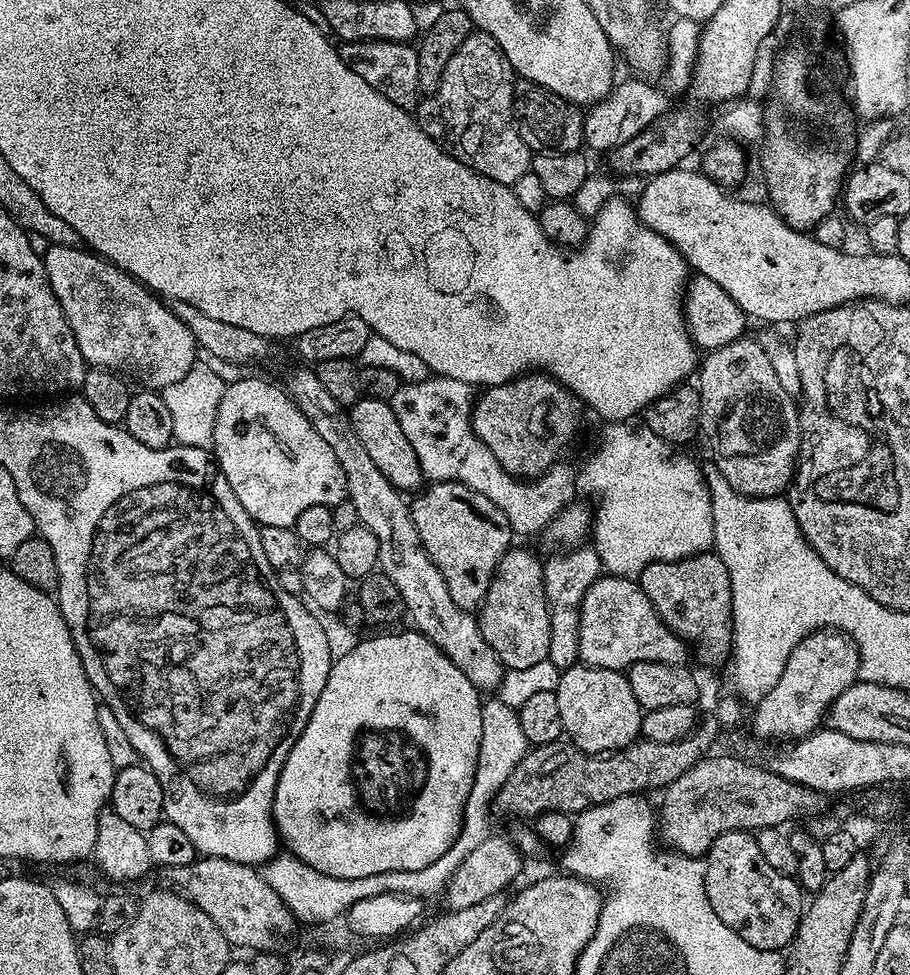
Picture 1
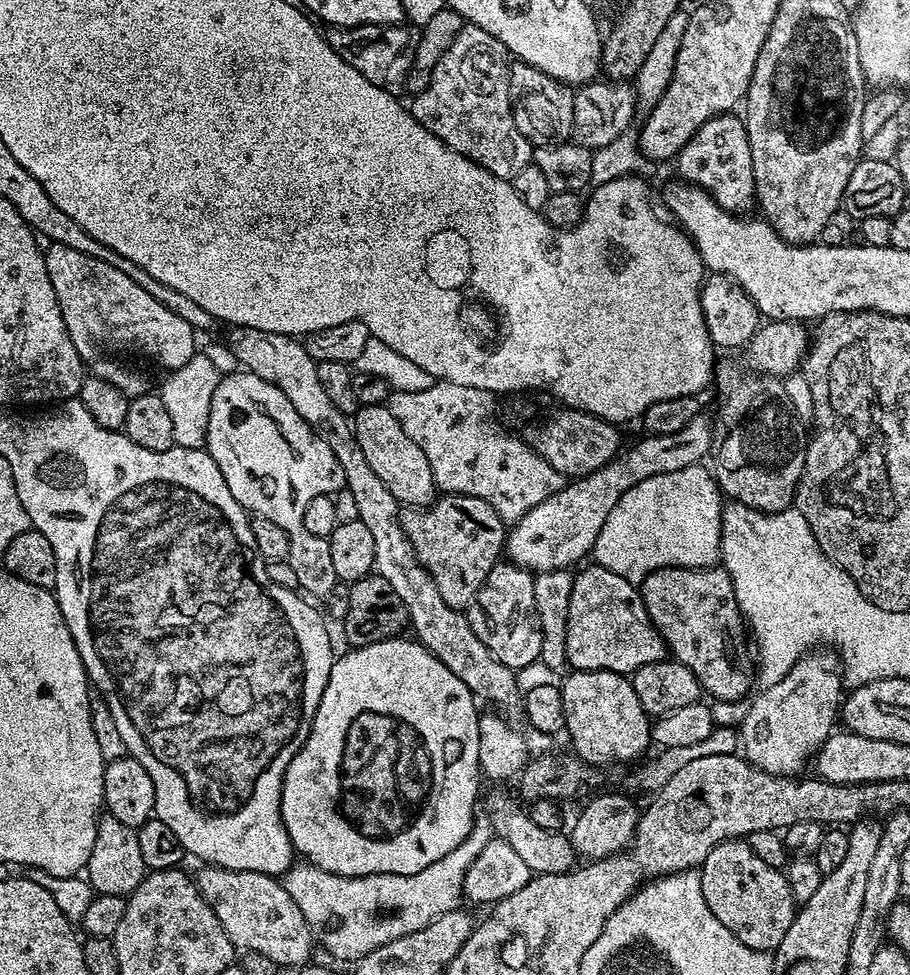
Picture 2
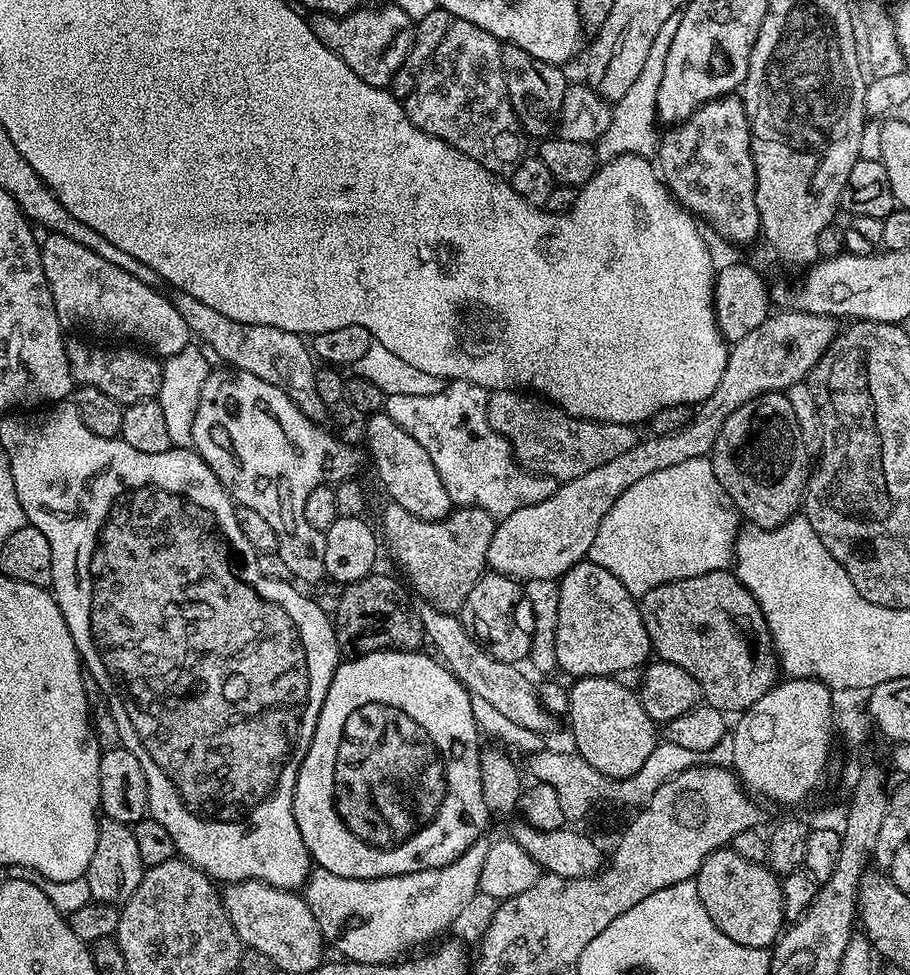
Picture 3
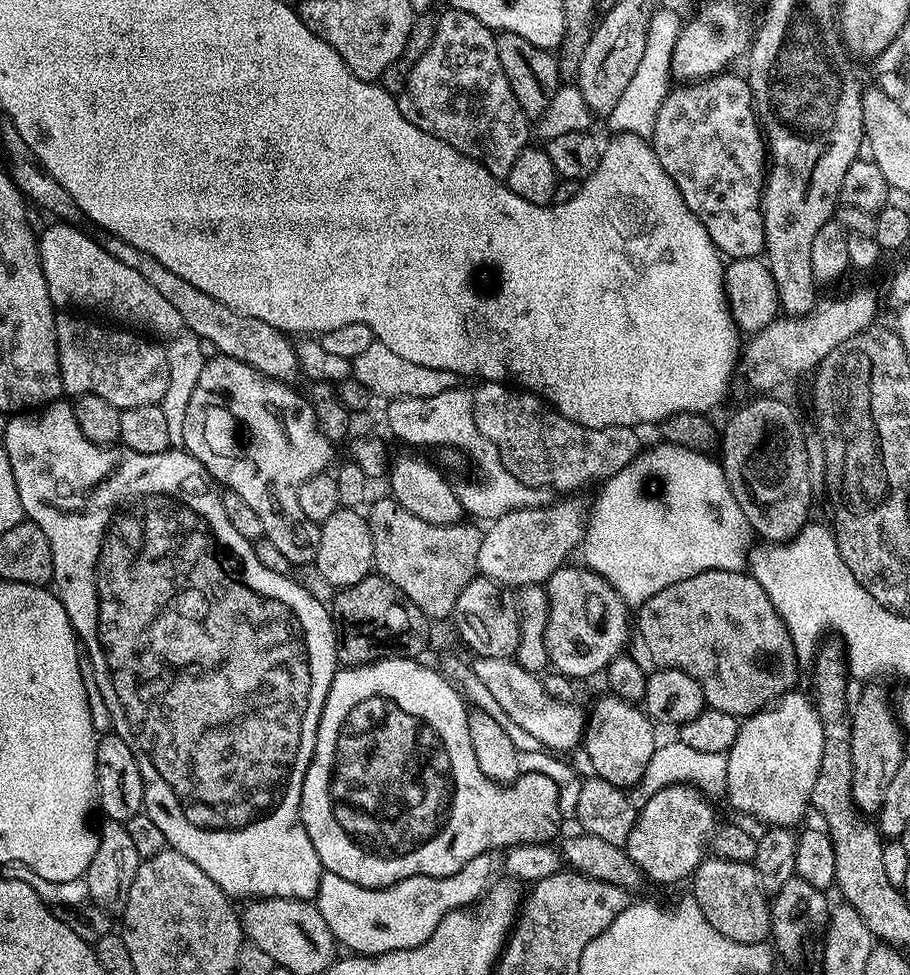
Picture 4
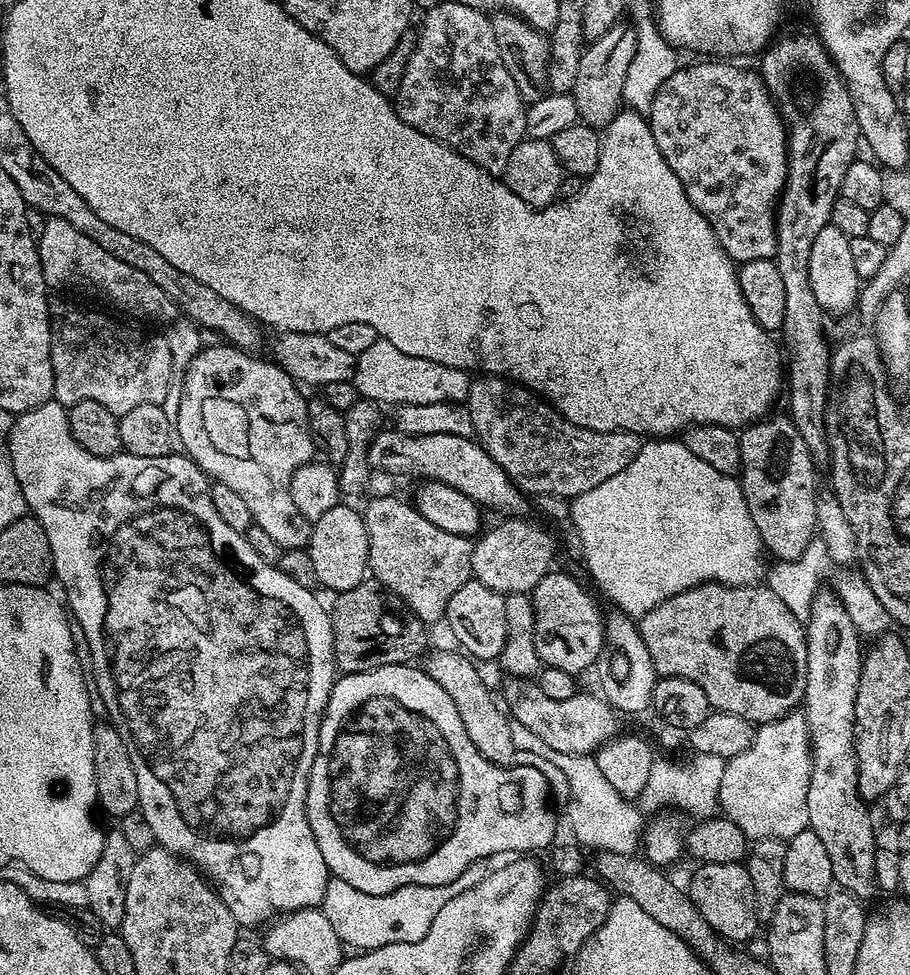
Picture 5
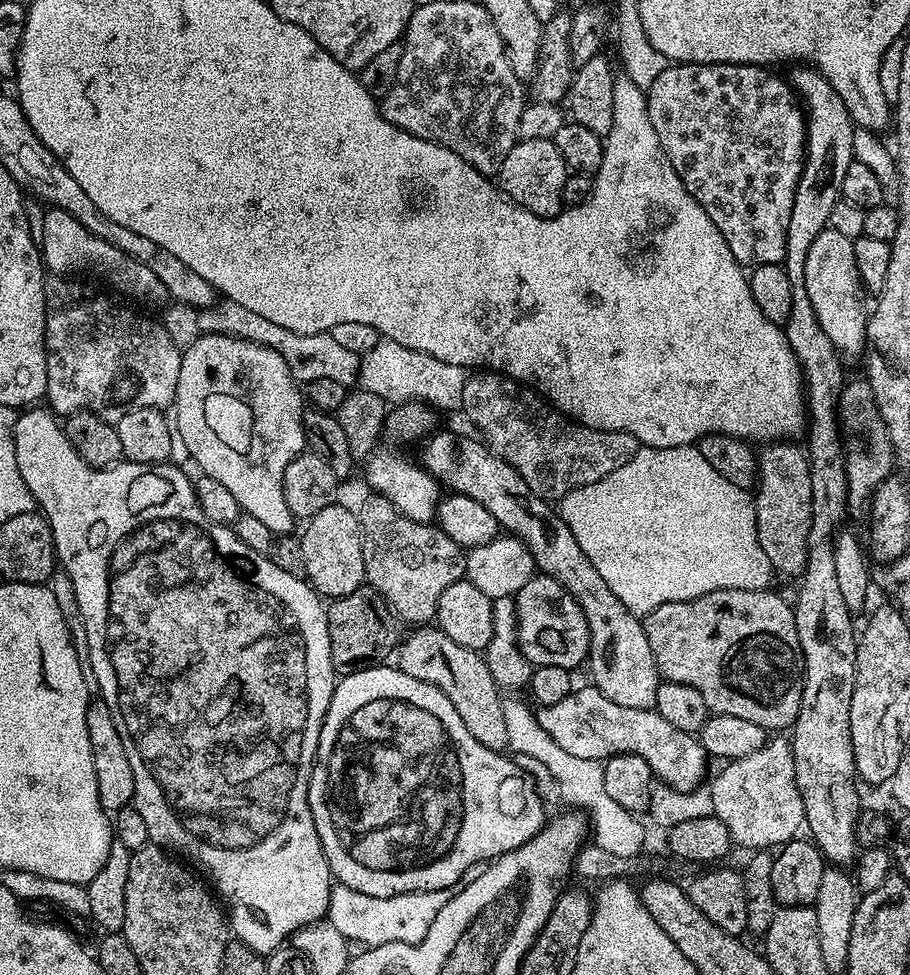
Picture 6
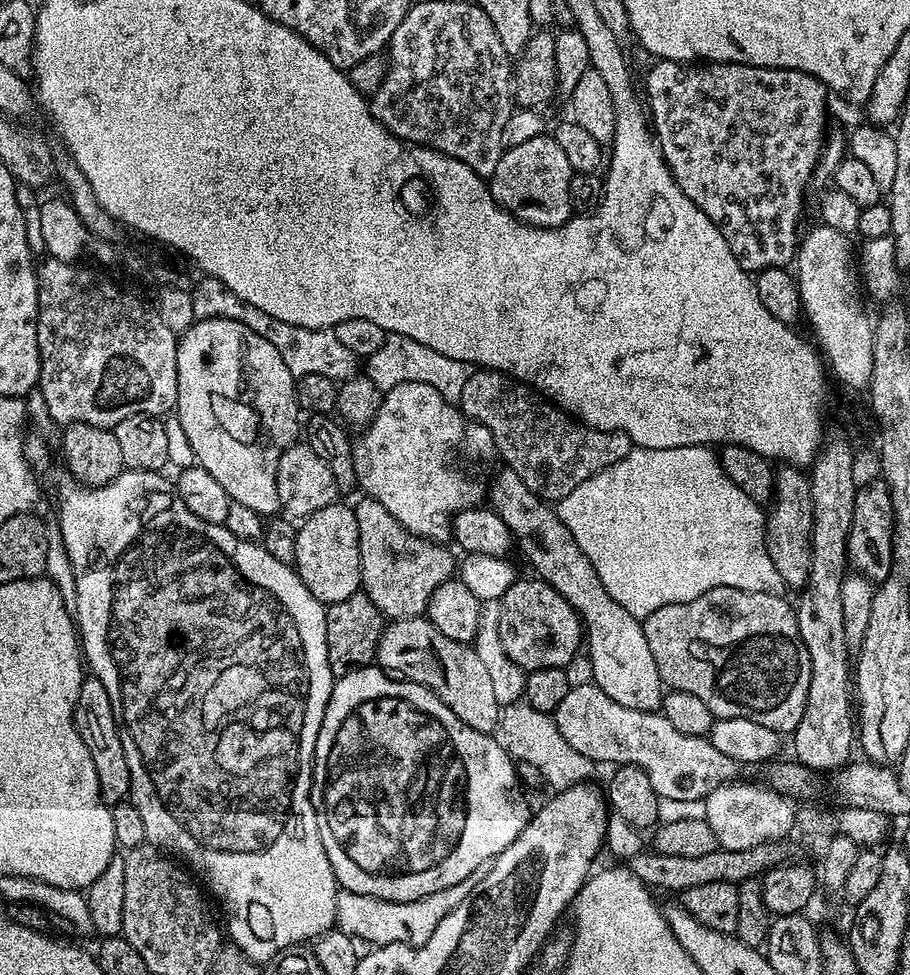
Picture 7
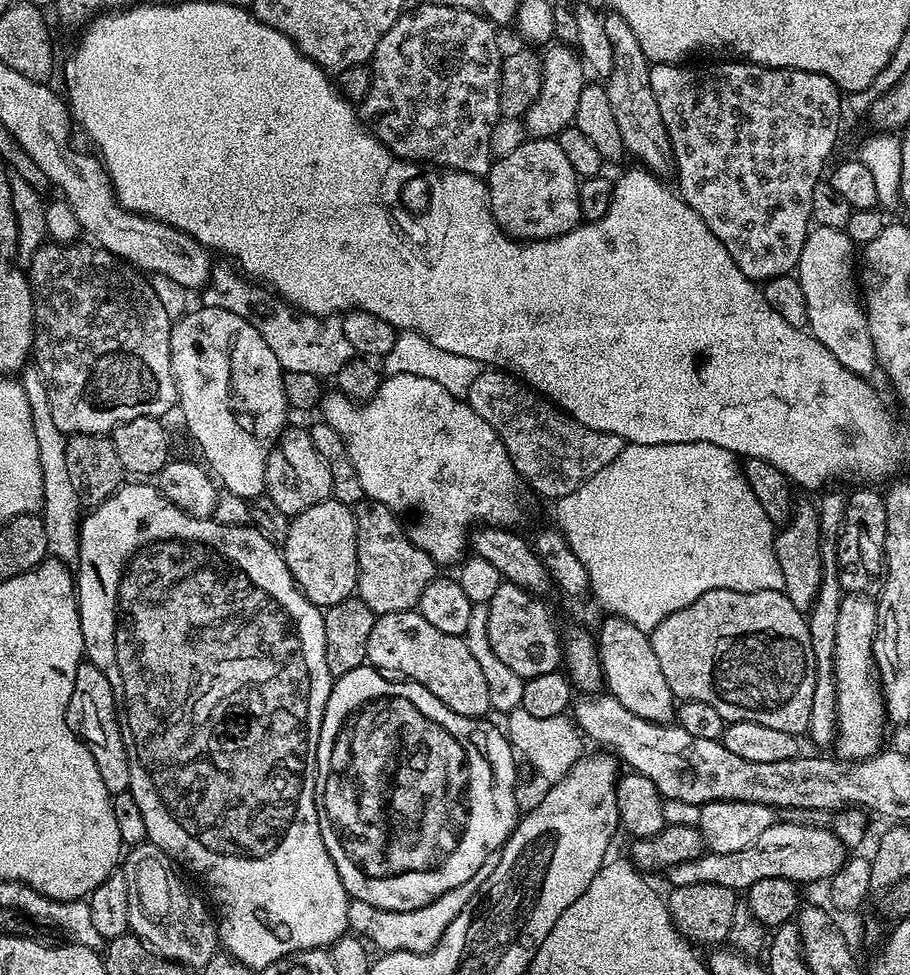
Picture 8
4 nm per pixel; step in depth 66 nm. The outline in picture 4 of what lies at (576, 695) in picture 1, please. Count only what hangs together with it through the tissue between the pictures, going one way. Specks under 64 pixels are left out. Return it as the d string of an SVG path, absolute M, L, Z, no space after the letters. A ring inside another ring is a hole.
M604 694L601 700L592 704L592 712L587 713L582 749L592 763L591 770L621 790L631 790L646 771L658 745L657 729L643 707L637 706L621 696Z

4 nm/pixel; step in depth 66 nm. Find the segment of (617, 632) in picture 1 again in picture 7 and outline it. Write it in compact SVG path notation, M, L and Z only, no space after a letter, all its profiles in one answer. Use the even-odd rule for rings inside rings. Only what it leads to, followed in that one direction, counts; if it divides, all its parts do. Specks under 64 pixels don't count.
M518 578L506 590L506 594L500 599L502 602L502 614L498 622L498 634L502 638L502 647L506 654L510 654L510 662L514 662L519 668L523 668L525 673L534 670L546 670L547 668L567 669L568 663L576 656L576 651L582 648L582 621L579 614L550 586L542 579L531 578L524 580Z

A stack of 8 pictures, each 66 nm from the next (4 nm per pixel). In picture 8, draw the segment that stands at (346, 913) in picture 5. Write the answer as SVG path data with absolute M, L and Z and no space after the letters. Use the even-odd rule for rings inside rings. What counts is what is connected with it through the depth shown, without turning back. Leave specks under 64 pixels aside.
M480 876L470 878L466 882L462 882L462 886L458 886L454 890L446 890L446 894L442 894L438 898L434 898L434 902L430 902L418 910L382 910L378 906L370 906L370 902L349 899L348 927L353 933L355 933L355 935L363 938L365 941L371 942L373 945L376 943L377 946L380 947L379 951L381 953L429 952L430 949L442 938L442 934L446 930L446 926L450 926L450 922L454 922L454 918L462 910L462 906L466 906L466 902L480 888L480 882Z

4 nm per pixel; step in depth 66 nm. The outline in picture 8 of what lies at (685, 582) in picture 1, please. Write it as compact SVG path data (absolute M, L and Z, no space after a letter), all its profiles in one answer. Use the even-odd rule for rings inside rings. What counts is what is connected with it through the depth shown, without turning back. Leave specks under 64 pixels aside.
M710 590L706 594L694 598L694 602L690 602L690 606L682 606L682 610L674 610L674 614L662 618L662 622L658 622L658 626L652 629L650 639L654 646L654 655L658 658L658 666L662 666L662 675L666 677L666 686L670 686L677 701L706 702L709 706L714 706L714 710L718 710L718 714L722 714L722 718L726 722L734 720L758 722L762 726L782 730L794 737L807 733L810 722L810 706L814 706L814 682L816 681L814 650L810 646L810 630L805 613L799 612L794 606L794 602L790 602L790 598L786 598L783 592L774 590L754 590L753 592Z

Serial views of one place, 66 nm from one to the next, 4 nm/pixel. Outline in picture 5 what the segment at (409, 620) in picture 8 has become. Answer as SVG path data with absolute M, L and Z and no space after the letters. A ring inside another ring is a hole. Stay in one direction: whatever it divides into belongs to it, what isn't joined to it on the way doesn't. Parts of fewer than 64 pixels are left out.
M429 651L428 661L426 661L426 656L422 664L424 672L430 678L434 678L434 682L438 682L438 686L442 686L446 694L450 694L450 702L458 706L462 726L466 726L466 734L470 734L470 742L474 742L478 754L482 754L482 758L495 764L511 765L516 752L514 737L510 735L510 726L513 721L509 713L498 703L497 697L495 700L491 690L484 685L484 680L480 677L479 670L476 669L479 667L463 651L455 651Z

